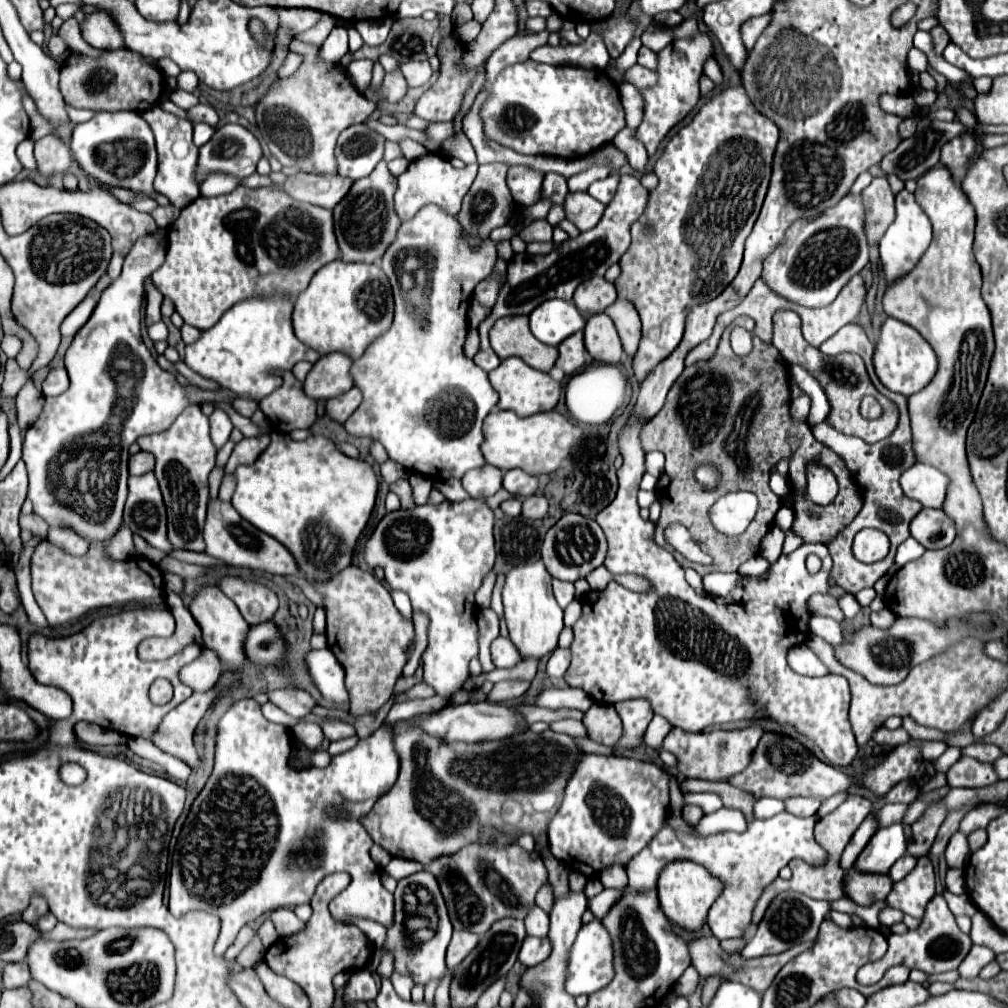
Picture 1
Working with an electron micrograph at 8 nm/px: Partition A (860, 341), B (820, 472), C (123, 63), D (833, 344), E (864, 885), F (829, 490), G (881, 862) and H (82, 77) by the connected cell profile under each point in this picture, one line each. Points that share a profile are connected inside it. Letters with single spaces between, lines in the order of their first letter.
A D
B F
C H
E
G

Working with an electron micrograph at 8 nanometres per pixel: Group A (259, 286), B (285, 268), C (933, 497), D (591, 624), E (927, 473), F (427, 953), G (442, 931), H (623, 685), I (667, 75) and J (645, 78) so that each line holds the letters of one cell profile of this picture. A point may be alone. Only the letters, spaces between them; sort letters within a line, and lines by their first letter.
A B
C E
D H
F G
I
J

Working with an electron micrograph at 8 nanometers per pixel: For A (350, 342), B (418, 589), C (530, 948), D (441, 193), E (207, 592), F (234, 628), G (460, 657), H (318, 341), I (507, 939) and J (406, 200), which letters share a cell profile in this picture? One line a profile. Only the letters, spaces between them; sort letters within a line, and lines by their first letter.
A H
B G
C
D J
E F
I

